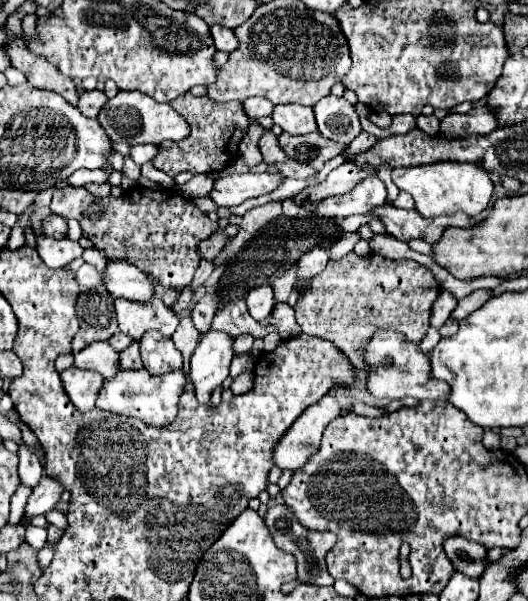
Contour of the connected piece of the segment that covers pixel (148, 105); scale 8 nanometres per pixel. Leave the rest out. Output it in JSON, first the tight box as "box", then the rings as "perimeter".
{"box":[97,92,189,144],"perimeter":[[[119,92],[115,98],[109,98],[99,110],[97,120],[111,140],[127,144],[159,144],[163,140],[177,142],[189,134],[189,124],[169,104],[159,104],[141,92]]]}

